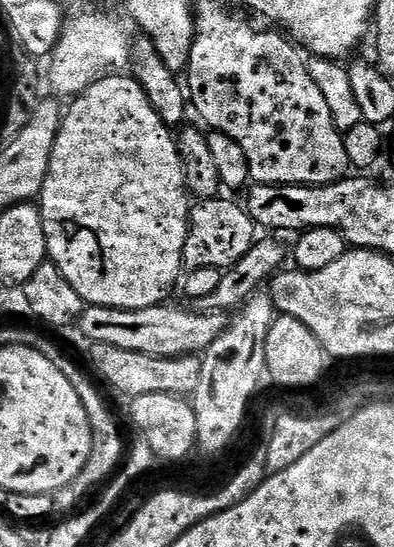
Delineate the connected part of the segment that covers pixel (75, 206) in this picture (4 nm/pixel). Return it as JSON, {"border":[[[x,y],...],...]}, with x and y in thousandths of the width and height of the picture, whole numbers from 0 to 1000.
{"border":[[[287,132],[272,143],[254,143],[236,157],[180,181],[175,194],[183,196],[175,197],[162,225],[150,225],[132,291],[122,302],[122,320],[96,356],[102,393],[112,404],[122,441],[122,472],[142,484],[147,497],[157,497],[168,512],[178,512],[178,527],[188,527],[188,534],[198,534],[198,541],[208,541],[208,548],[223,559],[264,559],[279,567],[360,567],[424,554],[426,536],[444,523],[449,528],[462,508],[467,455],[482,404],[482,356],[449,254],[429,230],[401,212],[401,205],[391,205],[391,190],[381,190],[371,168],[345,152],[343,143],[315,132]]]}

